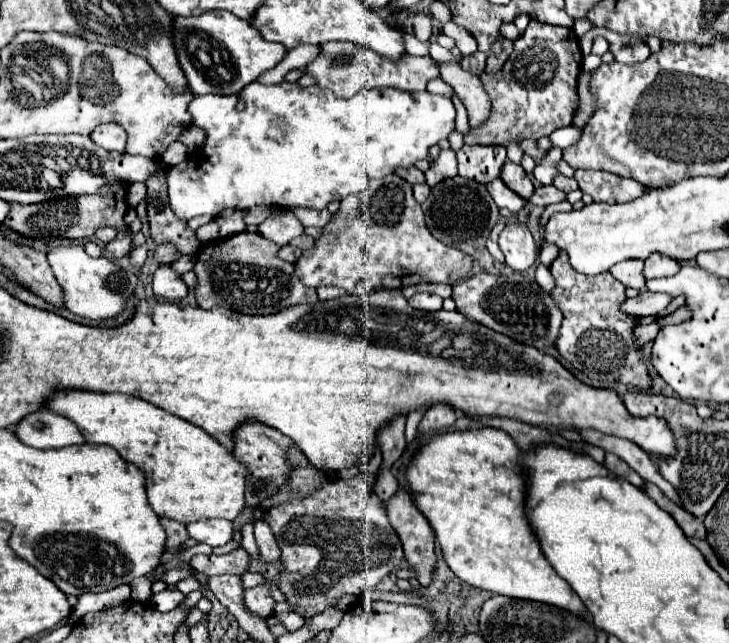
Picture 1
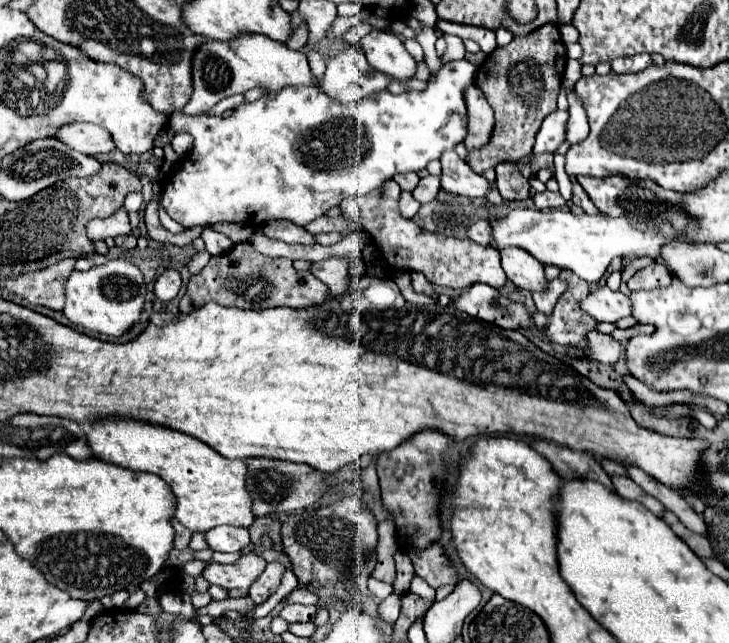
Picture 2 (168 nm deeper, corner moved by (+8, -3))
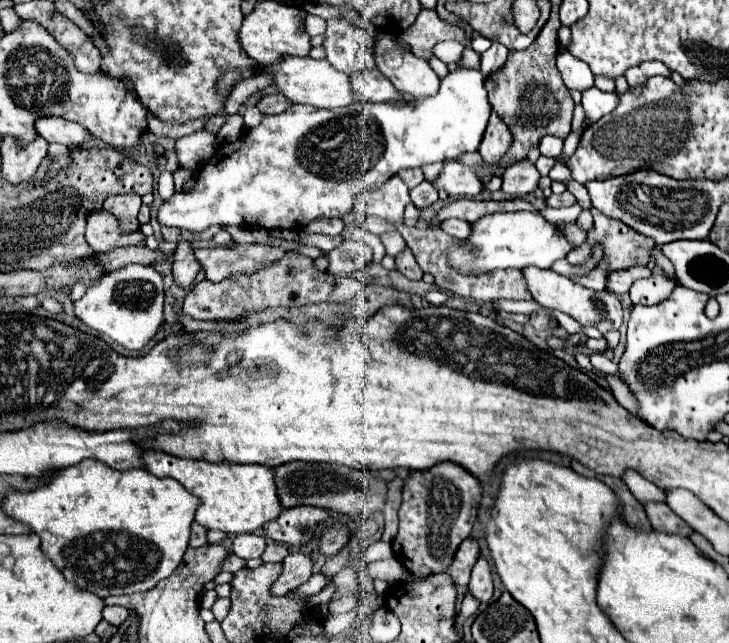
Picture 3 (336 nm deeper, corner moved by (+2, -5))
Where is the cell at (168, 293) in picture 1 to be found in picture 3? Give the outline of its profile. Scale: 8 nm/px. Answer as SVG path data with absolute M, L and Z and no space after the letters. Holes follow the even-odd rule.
M180 242L176 248L176 256L174 256L174 264L172 264L172 276L174 282L182 288L190 286L196 278L196 274L200 272L200 264L196 262L194 254L192 254L192 246L190 242Z

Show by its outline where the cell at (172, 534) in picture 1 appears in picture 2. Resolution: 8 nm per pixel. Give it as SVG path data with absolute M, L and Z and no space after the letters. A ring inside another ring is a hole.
M172 520L172 526L174 526L174 530L176 530L174 548L178 548L178 550L184 550L184 548L188 548L188 542L190 542L190 536L192 536L192 532L190 532L186 526L182 526L178 520Z

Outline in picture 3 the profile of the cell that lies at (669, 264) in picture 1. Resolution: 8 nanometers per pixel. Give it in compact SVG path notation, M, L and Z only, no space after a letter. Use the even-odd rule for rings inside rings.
M652 274L648 278L636 280L630 288L630 298L634 304L658 304L660 300L666 300L672 290L676 288L676 282L666 274Z

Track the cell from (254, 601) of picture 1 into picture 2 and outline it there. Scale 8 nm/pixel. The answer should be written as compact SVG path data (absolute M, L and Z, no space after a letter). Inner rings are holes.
M270 562L266 566L266 570L260 574L260 578L252 584L250 588L250 598L256 602L256 604L262 604L270 594L276 592L276 588L280 586L280 580L282 580L282 574L286 572L286 566L280 564L280 562Z

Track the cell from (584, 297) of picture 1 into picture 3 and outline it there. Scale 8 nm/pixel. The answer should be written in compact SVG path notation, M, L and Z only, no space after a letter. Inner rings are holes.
M592 208L592 216L594 216L594 228L588 232L586 241L576 249L569 252L566 257L572 265L582 265L592 257L592 248L601 246L604 250L602 260L608 264L610 272L618 272L618 270L626 270L628 264L632 264L632 260L642 260L644 264L648 262L648 250L654 246L652 240L648 240L646 236L640 236L638 232L632 232L632 228L628 228L626 224L612 220L608 216L604 216L602 212L596 212L596 208Z

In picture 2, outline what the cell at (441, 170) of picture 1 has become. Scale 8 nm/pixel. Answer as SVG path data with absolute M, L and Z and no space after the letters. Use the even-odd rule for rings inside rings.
M426 176L426 178L420 178L418 186L412 190L412 196L420 204L428 204L436 198L438 190L440 190L440 178L438 176Z

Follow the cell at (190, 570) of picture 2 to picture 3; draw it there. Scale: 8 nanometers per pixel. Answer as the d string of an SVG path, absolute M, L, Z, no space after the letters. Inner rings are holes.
M232 554L232 556L226 558L226 562L220 566L220 570L222 570L222 572L238 572L238 570L244 568L244 566L246 566L246 562L244 562L242 558L236 558L236 556Z

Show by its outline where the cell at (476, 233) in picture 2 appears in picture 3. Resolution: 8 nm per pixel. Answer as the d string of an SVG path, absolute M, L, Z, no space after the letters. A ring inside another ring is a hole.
M456 218L444 220L444 222L440 224L440 228L442 228L444 232L448 232L448 234L452 234L452 236L460 238L460 240L470 238L470 234L472 234L472 224L464 222L464 220L456 220Z

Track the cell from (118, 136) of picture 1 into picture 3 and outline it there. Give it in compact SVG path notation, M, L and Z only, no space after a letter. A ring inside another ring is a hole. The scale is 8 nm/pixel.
M48 116L36 122L38 134L48 142L60 142L68 148L86 148L92 142L92 134L78 122Z

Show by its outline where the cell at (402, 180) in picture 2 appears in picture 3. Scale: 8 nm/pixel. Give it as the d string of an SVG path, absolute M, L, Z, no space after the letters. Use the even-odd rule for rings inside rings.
M414 168L414 170L400 170L400 172L398 172L398 176L406 182L406 186L408 186L408 188L414 188L414 186L418 186L420 182L424 182L424 172L422 172L422 168Z

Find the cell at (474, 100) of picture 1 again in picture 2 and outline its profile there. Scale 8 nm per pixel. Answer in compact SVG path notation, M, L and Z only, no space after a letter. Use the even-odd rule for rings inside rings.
M470 86L466 90L466 108L468 108L468 136L466 136L466 150L474 152L484 148L490 142L494 130L494 112L486 102L482 90Z

